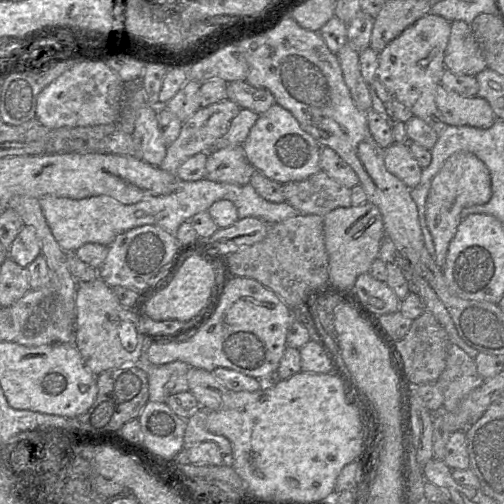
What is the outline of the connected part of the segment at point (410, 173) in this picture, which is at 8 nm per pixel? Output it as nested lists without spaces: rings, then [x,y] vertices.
[[[394,142],[385,148],[384,161],[386,169],[409,189],[419,184],[422,168],[410,152],[408,144]]]

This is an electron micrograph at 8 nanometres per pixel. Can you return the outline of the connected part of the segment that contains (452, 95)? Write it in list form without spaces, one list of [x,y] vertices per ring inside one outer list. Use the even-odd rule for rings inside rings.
[[[440,84],[436,89],[436,105],[447,125],[488,129],[496,121],[491,105],[484,98],[464,97]]]

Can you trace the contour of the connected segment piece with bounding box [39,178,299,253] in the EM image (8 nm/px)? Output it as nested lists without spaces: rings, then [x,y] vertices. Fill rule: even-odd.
[[[203,178],[198,181],[179,181],[178,188],[167,195],[152,196],[125,205],[106,195],[82,199],[44,196],[39,199],[43,215],[59,246],[67,253],[75,252],[86,243],[110,245],[119,234],[143,225],[156,225],[175,236],[178,227],[193,215],[207,211],[218,200],[229,200],[237,208],[238,218],[256,217],[273,225],[299,212],[287,202],[274,203],[261,197],[252,185],[215,182]]]

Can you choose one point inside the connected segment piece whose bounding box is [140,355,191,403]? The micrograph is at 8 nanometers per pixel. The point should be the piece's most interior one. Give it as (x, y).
(165, 380)

